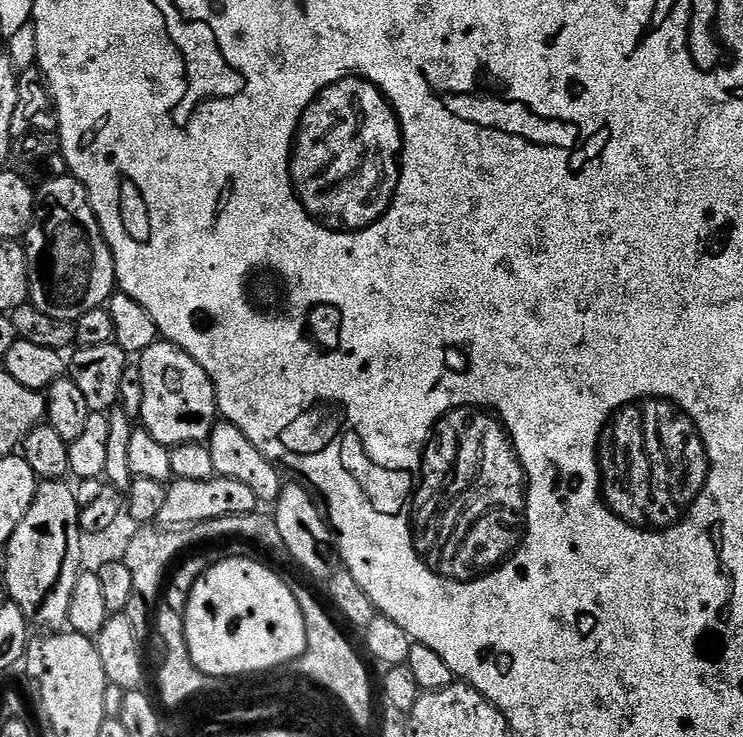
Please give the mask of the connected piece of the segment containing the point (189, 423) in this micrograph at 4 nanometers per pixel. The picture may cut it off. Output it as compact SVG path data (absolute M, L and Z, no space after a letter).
M158 342L139 357L142 376L143 404L138 416L143 427L165 448L204 444L212 439L212 430L218 423L218 397L212 379L190 354L176 344Z

